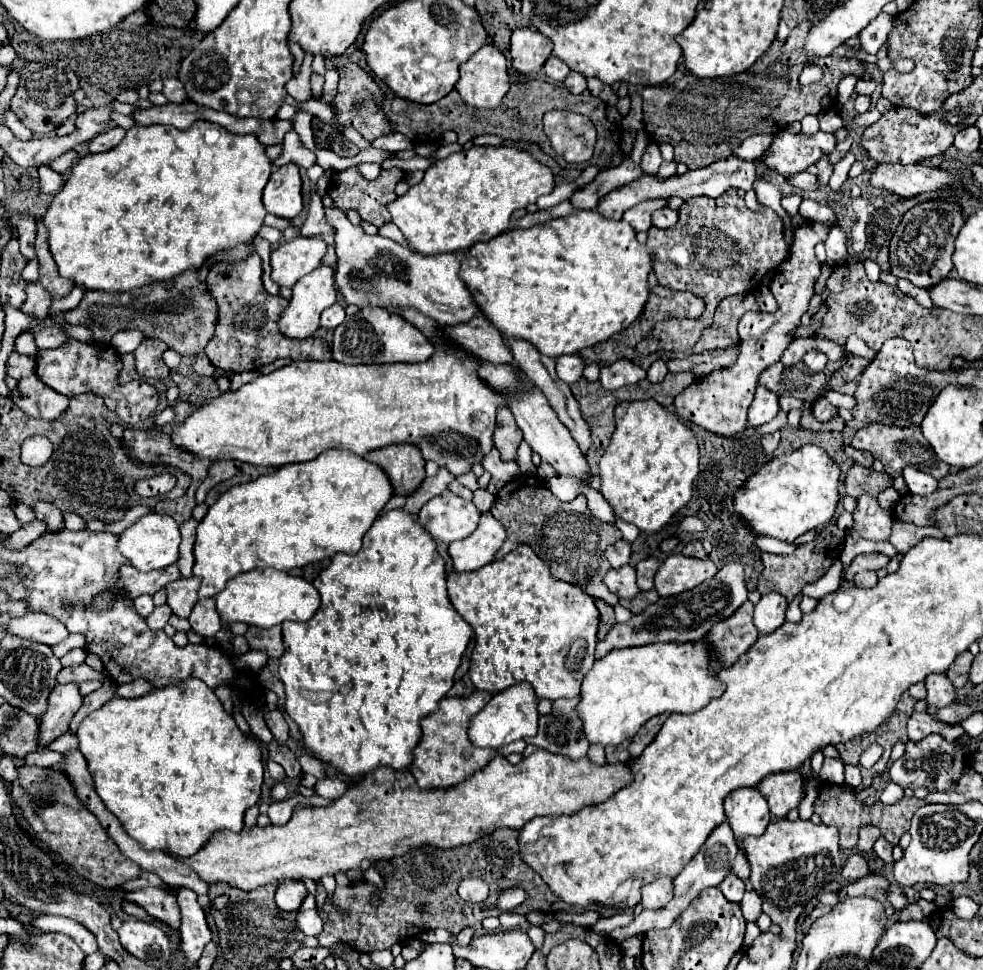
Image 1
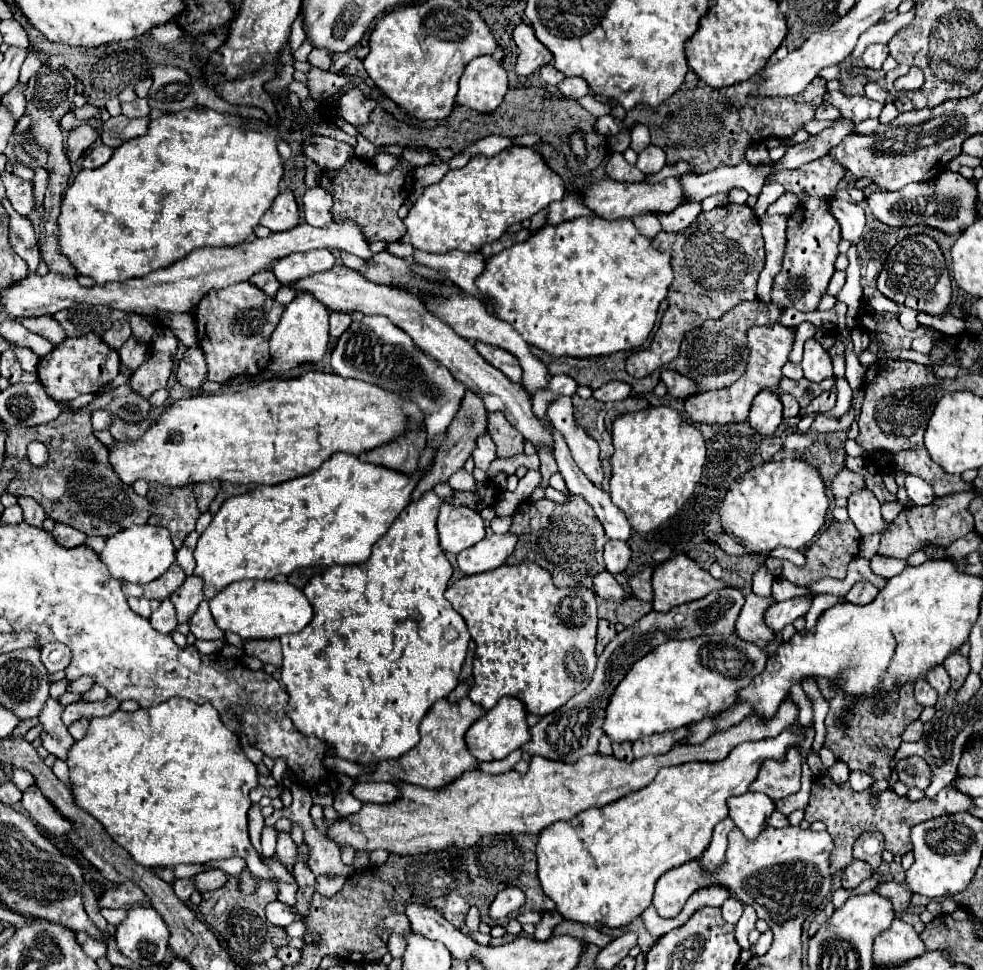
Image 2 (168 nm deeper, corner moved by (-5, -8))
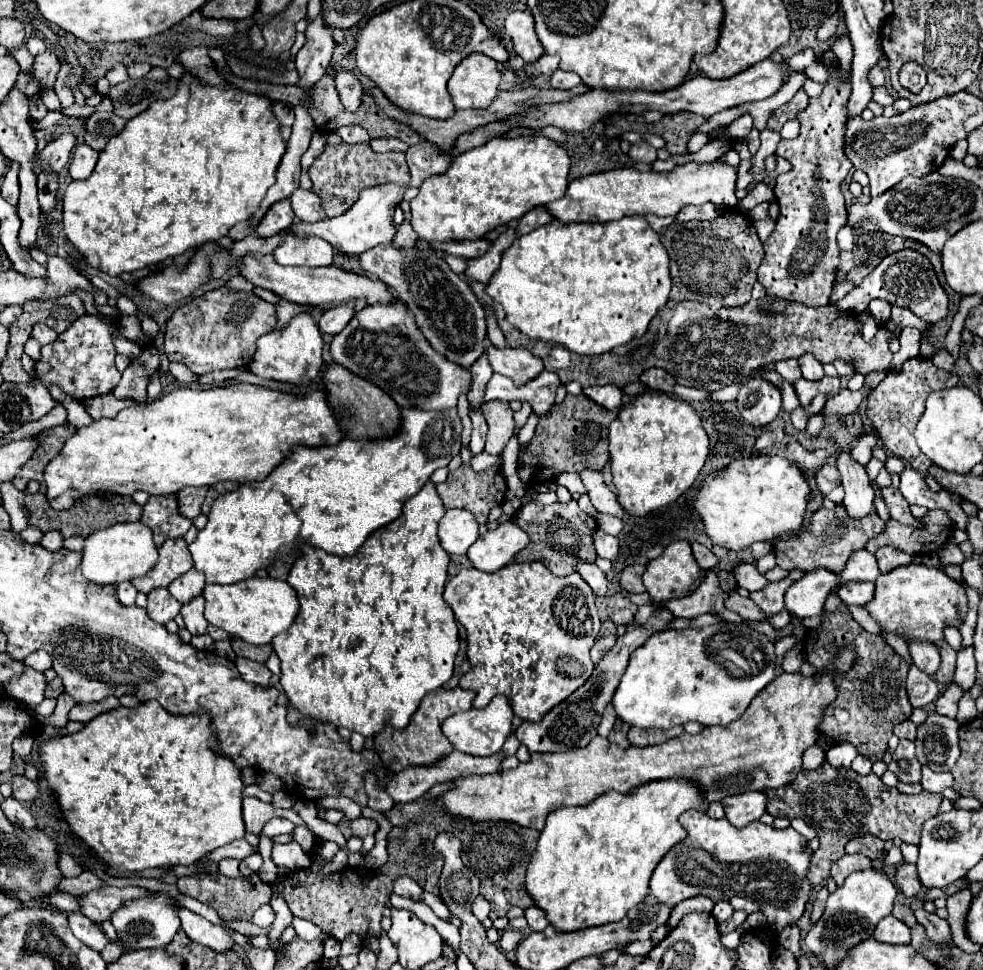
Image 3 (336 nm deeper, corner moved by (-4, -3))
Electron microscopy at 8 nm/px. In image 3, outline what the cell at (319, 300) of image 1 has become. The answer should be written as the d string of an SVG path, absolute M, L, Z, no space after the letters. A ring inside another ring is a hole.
M303 311L297 317L293 317L287 323L287 327L263 335L257 341L257 351L249 363L249 369L255 375L289 383L309 383L313 377L317 377L321 367L323 367L323 335L309 311Z

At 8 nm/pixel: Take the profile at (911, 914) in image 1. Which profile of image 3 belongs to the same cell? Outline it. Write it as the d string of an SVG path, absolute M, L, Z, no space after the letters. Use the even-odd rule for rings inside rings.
M895 903L895 907L893 907L893 915L895 915L899 921L903 921L907 927L915 927L915 925L917 925L917 919L915 919L913 909L911 909L909 905Z

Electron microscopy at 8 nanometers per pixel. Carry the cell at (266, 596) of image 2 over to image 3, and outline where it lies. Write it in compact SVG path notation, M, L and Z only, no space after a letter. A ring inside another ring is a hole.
M251 577L231 585L207 585L203 591L205 619L253 645L267 645L277 633L287 631L297 617L299 599L287 581L273 577Z

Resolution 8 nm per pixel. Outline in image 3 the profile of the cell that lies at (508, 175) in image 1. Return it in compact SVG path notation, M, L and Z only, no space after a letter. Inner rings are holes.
M541 135L515 137L515 139L491 139L481 147L461 153L453 159L451 167L441 175L431 175L423 181L419 195L411 201L411 225L419 239L429 243L443 241L475 241L483 239L489 231L499 225L505 225L513 219L521 219L527 211L539 205L557 201L567 191L567 173L569 173L569 155L567 151Z

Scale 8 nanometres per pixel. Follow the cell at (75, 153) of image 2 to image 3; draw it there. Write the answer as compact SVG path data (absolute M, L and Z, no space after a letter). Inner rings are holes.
M63 133L59 139L47 143L47 147L39 153L39 161L37 161L37 171L41 171L43 167L53 167L55 171L61 171L71 155L71 149L75 147L77 137L73 133Z

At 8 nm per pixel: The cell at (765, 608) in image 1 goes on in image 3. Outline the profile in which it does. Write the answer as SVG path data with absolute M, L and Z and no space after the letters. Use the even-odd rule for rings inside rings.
M819 567L813 573L805 573L799 581L795 581L785 593L785 609L799 619L819 615L823 611L823 603L831 591L831 587L839 581L839 575L825 571Z

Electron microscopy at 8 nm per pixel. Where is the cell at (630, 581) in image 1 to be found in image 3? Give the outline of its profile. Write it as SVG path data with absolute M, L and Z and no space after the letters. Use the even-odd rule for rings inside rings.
M581 563L581 567L577 567L577 573L581 573L581 577L585 577L585 581L591 585L595 595L599 595L599 597L607 595L609 581L595 563Z

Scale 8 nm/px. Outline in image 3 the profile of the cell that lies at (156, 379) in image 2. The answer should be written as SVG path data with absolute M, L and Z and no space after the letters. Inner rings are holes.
M145 345L143 353L137 361L133 361L125 371L119 381L119 385L113 389L113 395L117 399L131 397L135 401L147 401L147 385L153 375L159 375L161 359L159 359L159 349L155 345Z

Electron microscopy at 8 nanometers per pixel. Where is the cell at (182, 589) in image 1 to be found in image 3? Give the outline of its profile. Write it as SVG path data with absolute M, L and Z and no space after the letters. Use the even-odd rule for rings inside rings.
M191 569L187 571L181 579L175 579L171 585L169 585L169 593L181 603L189 603L193 597L199 597L203 593L203 587L205 587L205 575L201 575L201 571L197 569Z

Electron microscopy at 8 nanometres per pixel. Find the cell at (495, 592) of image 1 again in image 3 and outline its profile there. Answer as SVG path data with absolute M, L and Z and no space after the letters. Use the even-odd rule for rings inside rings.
M541 561L509 563L493 573L471 567L449 579L443 597L455 611L455 619L467 629L467 657L471 671L461 679L461 687L477 693L473 707L483 709L495 695L505 695L515 715L525 721L541 721L547 711L565 701L589 679L593 671L589 649L599 635L601 621L593 591L579 573L555 577Z

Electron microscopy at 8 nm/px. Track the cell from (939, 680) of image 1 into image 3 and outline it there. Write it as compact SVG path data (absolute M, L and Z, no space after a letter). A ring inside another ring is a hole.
M909 643L909 651L913 655L915 665L925 671L927 675L935 675L937 669L941 667L941 655L939 655L939 647L933 643Z

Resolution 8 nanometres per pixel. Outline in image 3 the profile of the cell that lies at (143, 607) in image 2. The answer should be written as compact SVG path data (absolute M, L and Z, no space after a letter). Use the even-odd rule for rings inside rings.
M119 583L117 585L117 593L119 593L119 601L123 605L135 605L137 599L137 589L131 583Z

